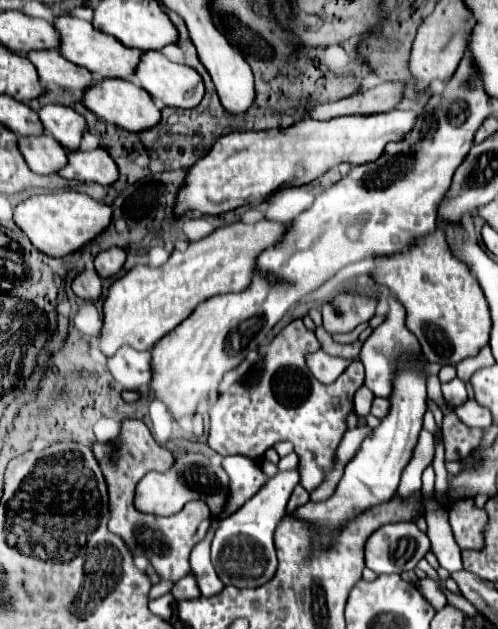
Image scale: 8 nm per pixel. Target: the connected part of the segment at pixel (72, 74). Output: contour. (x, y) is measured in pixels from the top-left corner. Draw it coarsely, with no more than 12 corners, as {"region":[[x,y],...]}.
{"region":[[31,51],[27,59],[47,85],[91,87],[95,75],[59,51]]}

